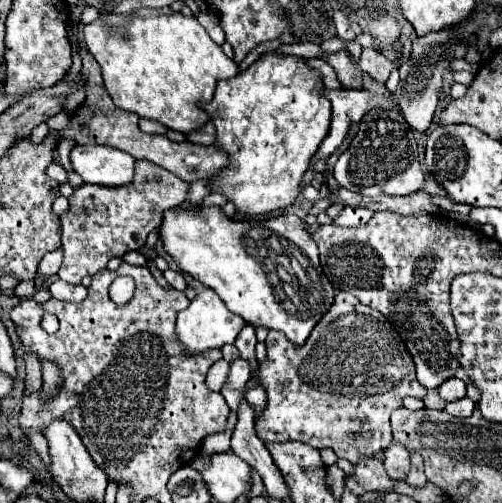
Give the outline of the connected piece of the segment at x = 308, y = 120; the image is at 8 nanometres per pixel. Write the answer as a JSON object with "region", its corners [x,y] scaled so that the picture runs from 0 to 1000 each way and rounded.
{"region":[[[554,103],[522,107],[518,119],[482,139],[474,151],[438,159],[422,203],[406,211],[406,219],[430,247],[430,286],[454,302],[458,330],[422,358],[422,382],[446,386],[478,425],[538,425],[578,410],[598,382],[598,362],[614,338],[618,314],[657,262],[661,211],[657,199],[641,191],[641,179],[645,167],[633,139],[618,135],[598,111],[570,111]]]}

